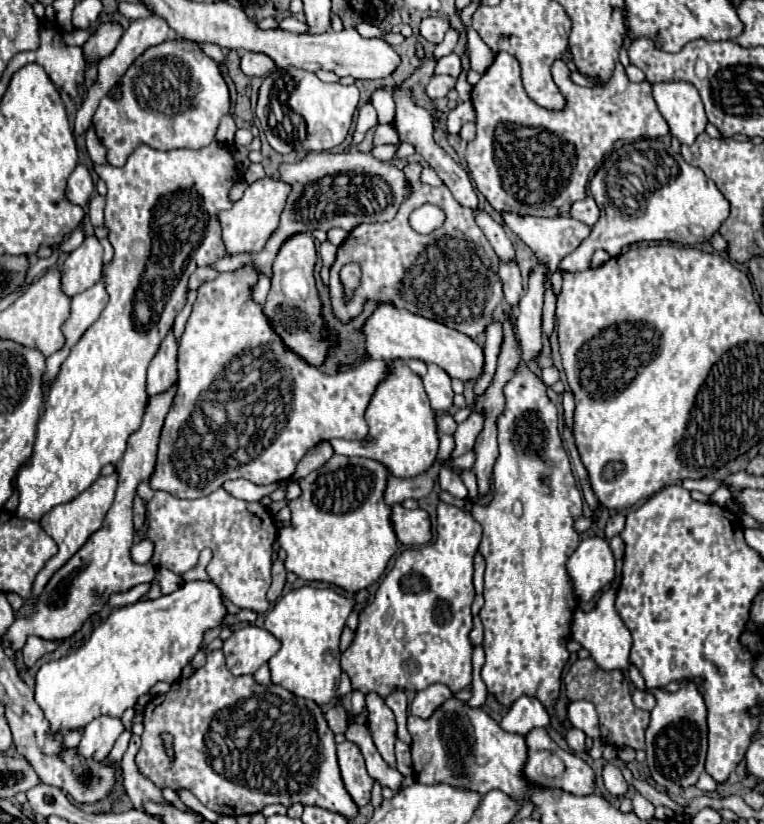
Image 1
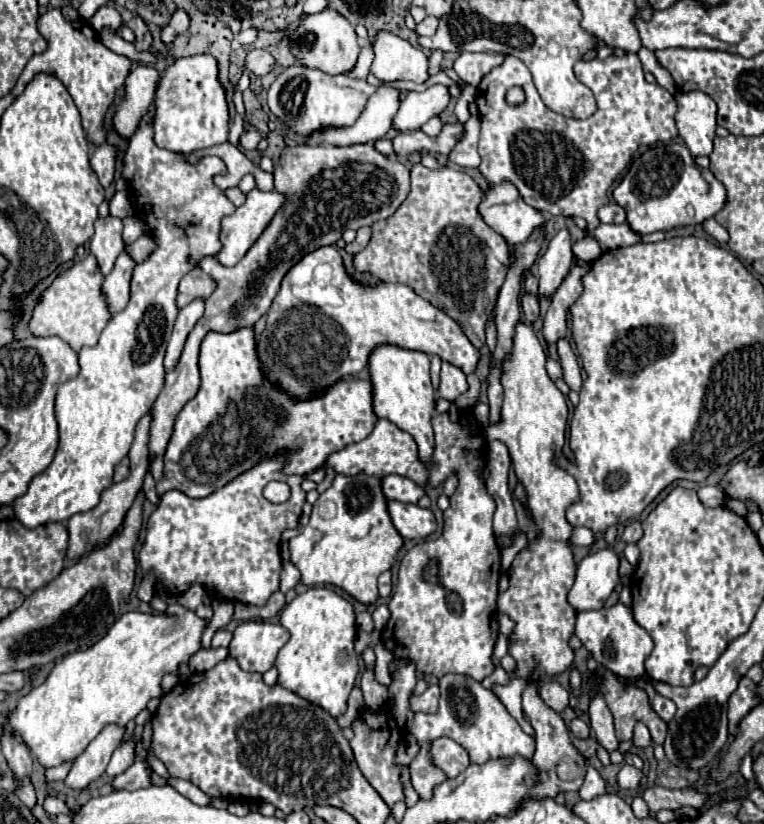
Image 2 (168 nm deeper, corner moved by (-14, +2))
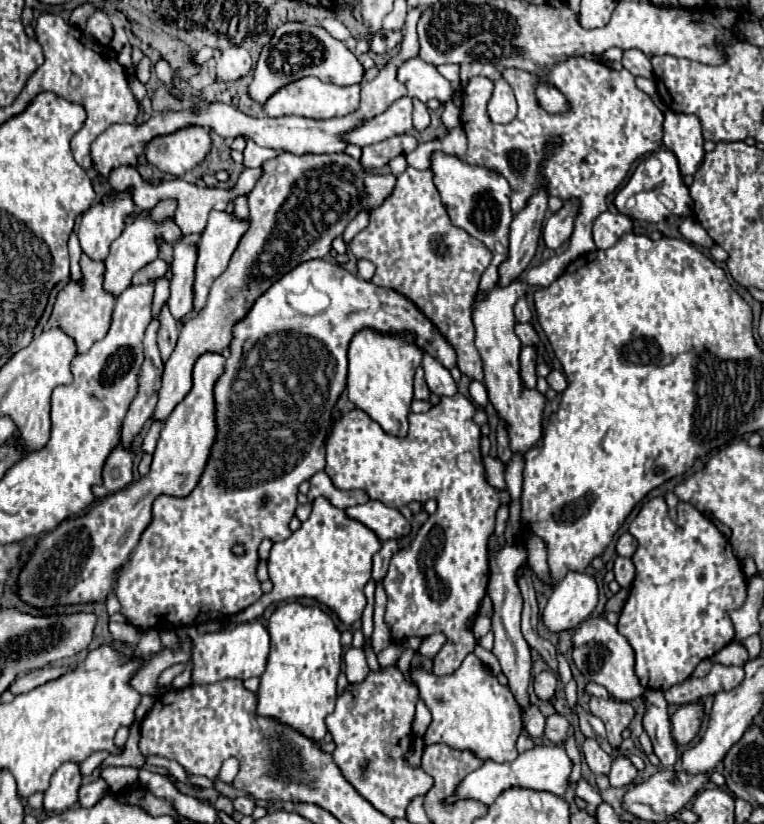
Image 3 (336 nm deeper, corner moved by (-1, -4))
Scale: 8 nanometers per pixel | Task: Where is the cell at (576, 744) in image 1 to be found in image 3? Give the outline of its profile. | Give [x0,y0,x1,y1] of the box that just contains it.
[544,713,568,743]

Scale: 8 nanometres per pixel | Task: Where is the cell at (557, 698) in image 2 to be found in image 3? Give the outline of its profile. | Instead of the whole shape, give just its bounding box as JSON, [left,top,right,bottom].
[534,671,558,701]

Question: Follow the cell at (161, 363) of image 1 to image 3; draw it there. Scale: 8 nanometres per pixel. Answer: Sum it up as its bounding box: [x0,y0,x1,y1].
[170,233,200,321]

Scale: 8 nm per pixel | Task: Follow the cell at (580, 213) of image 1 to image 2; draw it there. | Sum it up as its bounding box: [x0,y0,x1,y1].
[597,201,625,223]

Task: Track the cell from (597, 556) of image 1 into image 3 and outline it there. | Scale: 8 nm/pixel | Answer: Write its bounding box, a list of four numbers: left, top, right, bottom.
[542,571,598,633]

